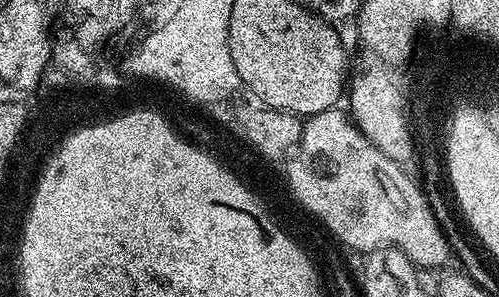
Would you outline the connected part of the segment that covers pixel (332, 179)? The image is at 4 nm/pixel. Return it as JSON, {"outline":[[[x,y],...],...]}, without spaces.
{"outline":[[[334,108],[309,117],[307,138],[291,166],[291,182],[299,200],[319,214],[345,240],[350,251],[366,254],[391,245],[403,249],[419,268],[439,268],[452,261],[453,253],[439,218],[436,218],[418,184],[398,161],[389,158],[365,138],[346,111],[340,110]]]}

